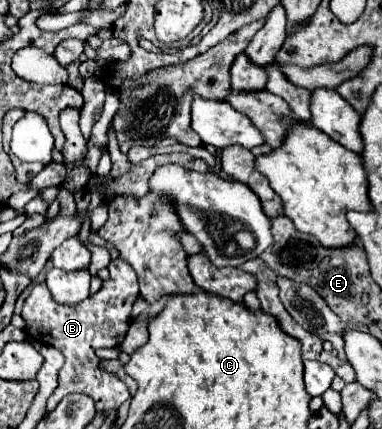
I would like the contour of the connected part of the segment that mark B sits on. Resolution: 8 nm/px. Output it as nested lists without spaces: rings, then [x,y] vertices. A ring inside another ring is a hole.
[[[113,260],[109,264],[109,270],[111,270],[111,276],[109,280],[103,282],[101,290],[79,304],[73,304],[73,306],[57,304],[43,282],[31,288],[23,304],[21,316],[27,322],[25,332],[31,334],[33,340],[51,344],[65,354],[65,364],[59,370],[59,386],[47,400],[47,412],[55,410],[55,404],[59,404],[59,400],[71,392],[83,392],[91,396],[99,412],[119,408],[125,400],[129,400],[127,386],[99,366],[99,358],[95,356],[95,350],[121,344],[131,322],[133,302],[139,296],[139,284],[137,284],[135,270],[123,260]]]

